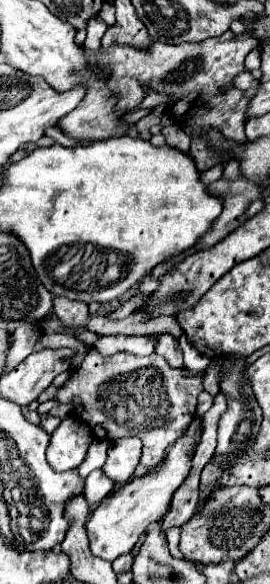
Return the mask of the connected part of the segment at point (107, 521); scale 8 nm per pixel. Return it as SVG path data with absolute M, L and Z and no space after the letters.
M195 418L187 430L185 436L181 436L167 452L165 460L147 476L137 478L133 482L127 482L123 488L111 492L93 512L91 520L87 522L87 534L89 534L89 546L93 556L99 556L103 560L113 562L117 556L131 552L133 546L137 544L139 536L147 530L149 524L159 522L171 504L171 498L175 494L175 490L183 484L183 480L187 478L189 470L191 470L191 450L195 448L193 444L193 436L197 430L199 418Z

